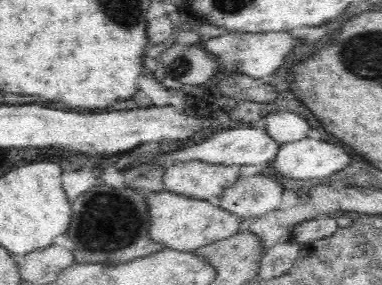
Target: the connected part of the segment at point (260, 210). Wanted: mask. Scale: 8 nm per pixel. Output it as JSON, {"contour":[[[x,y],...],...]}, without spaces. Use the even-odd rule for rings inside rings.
{"contour":[[[273,172],[271,175],[241,175],[233,185],[226,188],[216,203],[248,223],[270,211],[278,210],[283,193],[283,186]]]}

